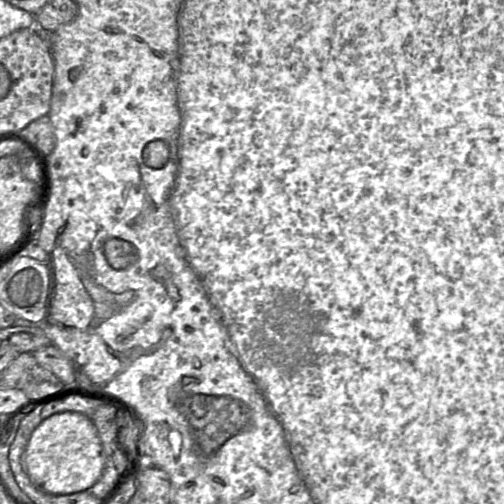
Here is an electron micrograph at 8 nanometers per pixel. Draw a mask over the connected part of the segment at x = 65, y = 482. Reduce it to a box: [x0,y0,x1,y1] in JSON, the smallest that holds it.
[24,412,104,495]

